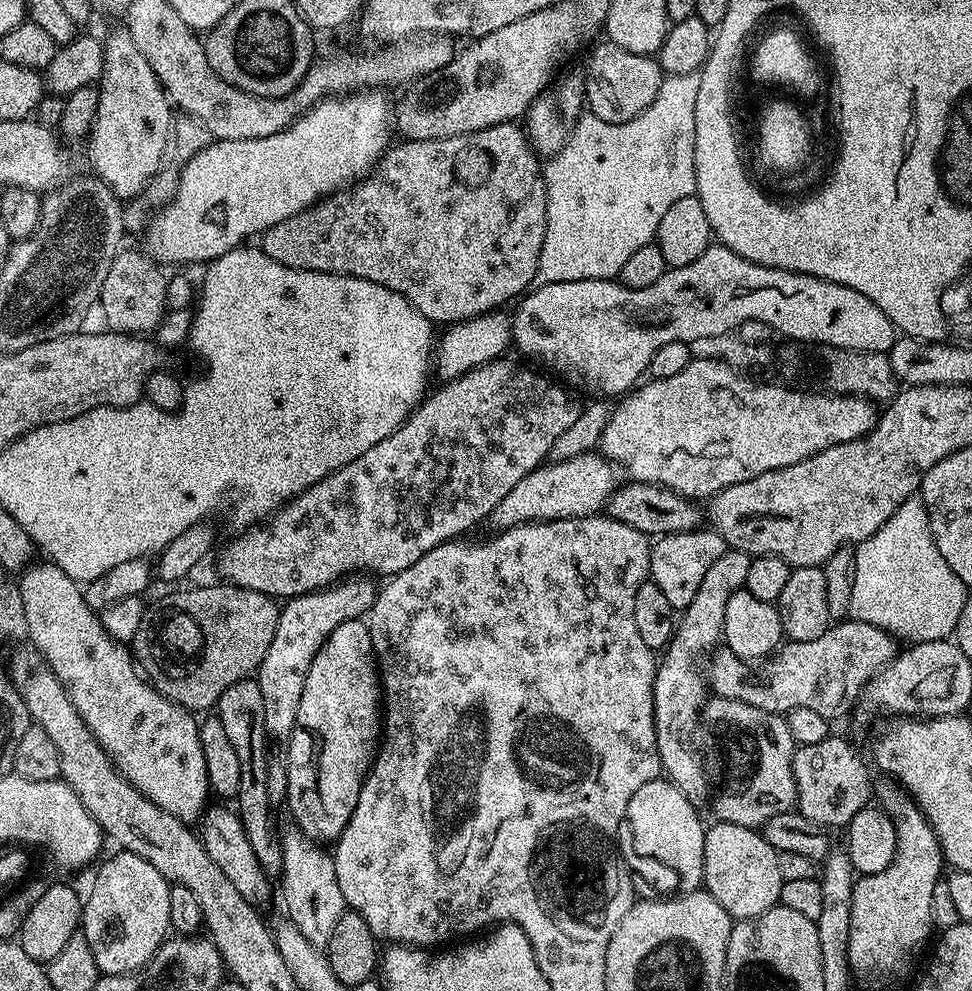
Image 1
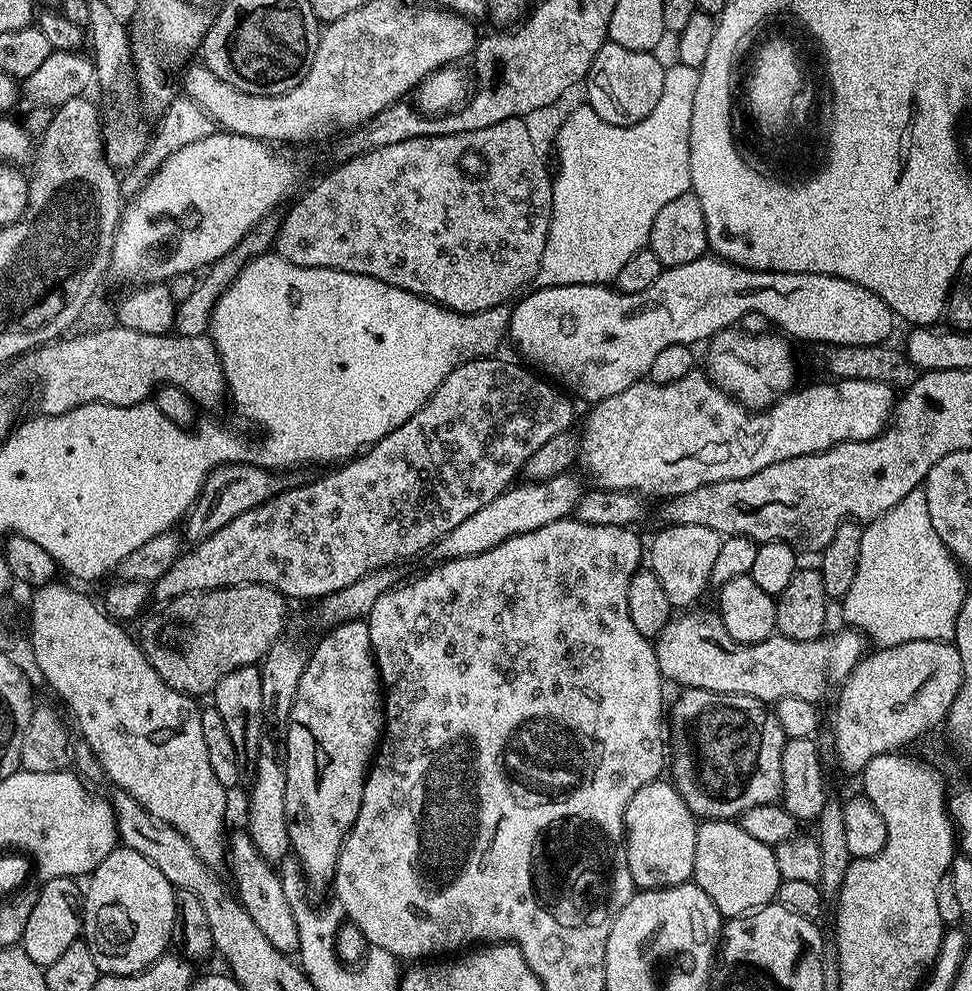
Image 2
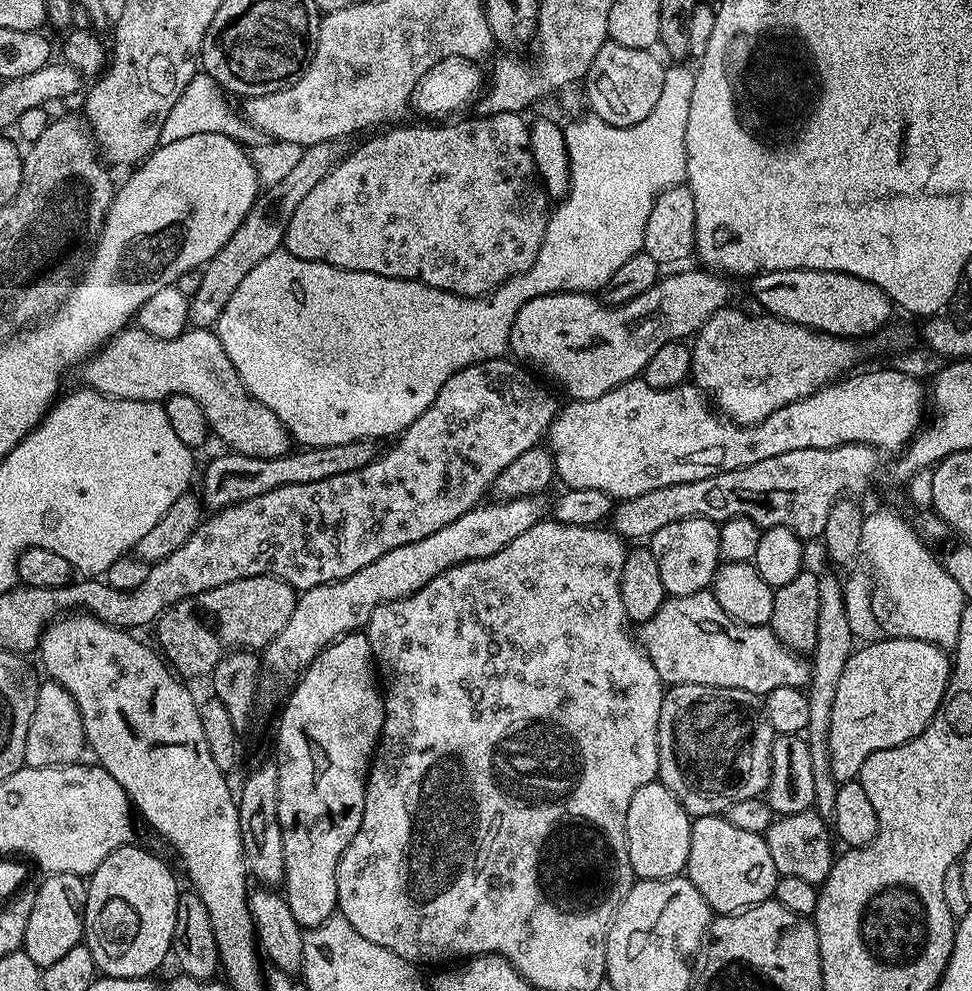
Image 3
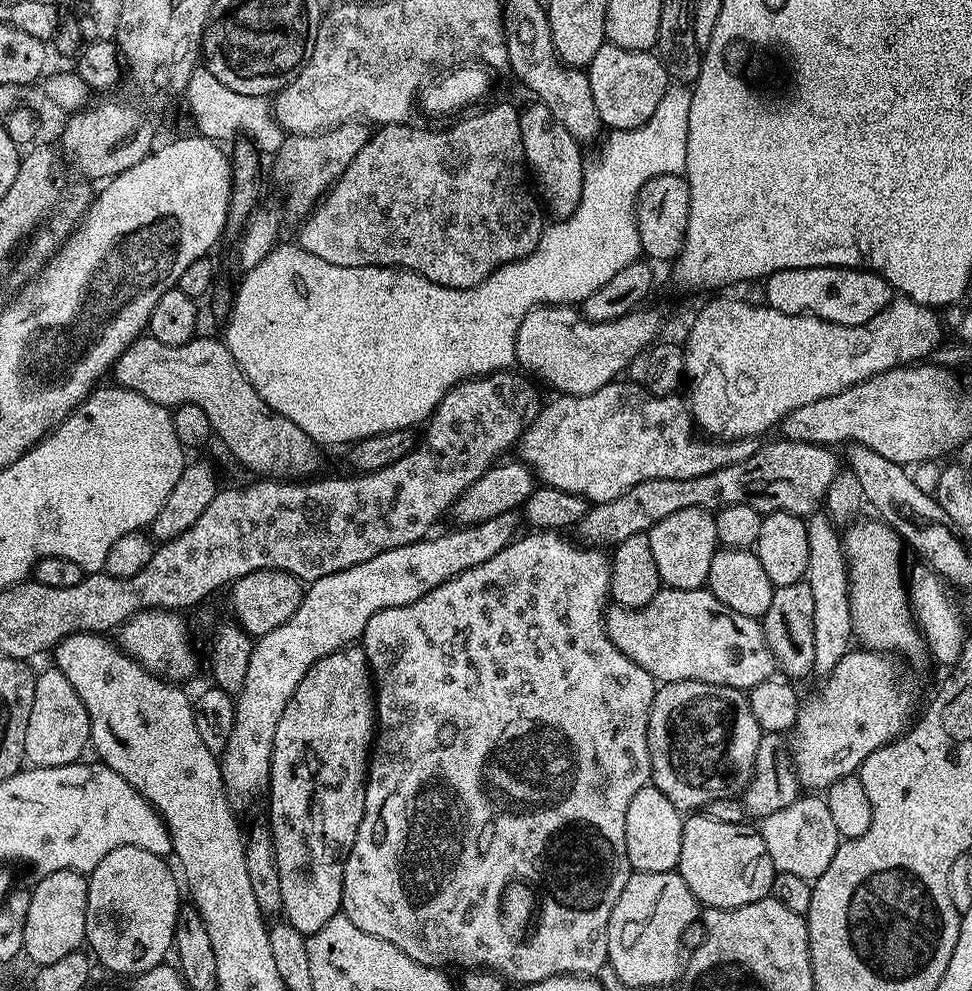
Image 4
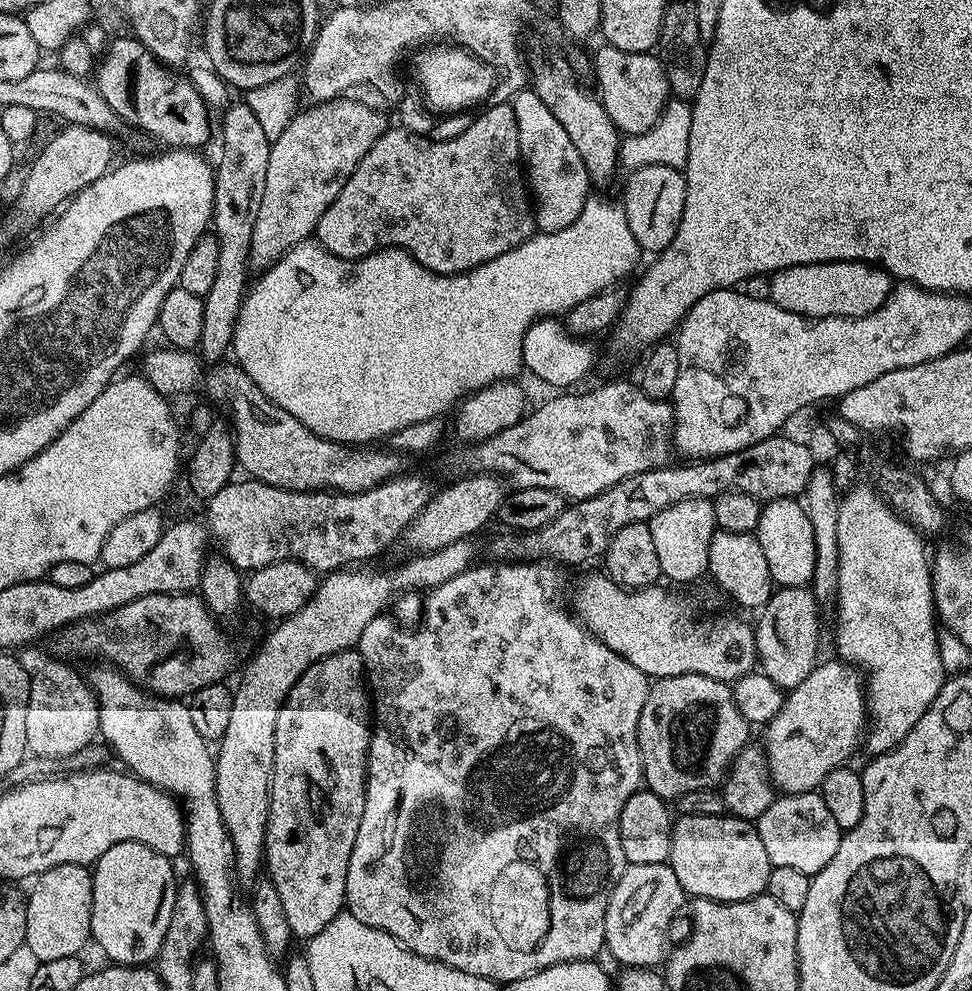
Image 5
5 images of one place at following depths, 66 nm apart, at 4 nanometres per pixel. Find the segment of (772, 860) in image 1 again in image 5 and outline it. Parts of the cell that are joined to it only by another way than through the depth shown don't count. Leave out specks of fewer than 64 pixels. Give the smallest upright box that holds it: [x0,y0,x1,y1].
[666,816,772,902]

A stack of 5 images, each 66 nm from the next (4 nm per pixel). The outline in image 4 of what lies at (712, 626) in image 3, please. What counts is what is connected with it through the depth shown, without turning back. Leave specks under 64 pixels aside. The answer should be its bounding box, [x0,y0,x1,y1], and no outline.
[606,586,777,690]

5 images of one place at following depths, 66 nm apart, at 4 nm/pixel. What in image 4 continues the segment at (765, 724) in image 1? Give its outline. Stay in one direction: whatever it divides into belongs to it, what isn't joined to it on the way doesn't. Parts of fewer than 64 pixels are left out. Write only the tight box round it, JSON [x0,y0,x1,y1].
[648,680,762,810]

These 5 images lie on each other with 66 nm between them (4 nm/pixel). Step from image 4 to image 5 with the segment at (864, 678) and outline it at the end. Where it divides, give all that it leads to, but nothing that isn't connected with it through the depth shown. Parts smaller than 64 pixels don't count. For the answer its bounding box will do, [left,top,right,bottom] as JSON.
[762,658,866,794]

